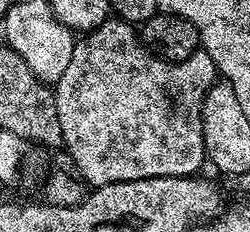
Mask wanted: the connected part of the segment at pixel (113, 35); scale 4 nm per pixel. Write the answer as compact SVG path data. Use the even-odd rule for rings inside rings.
M105 19L97 29L85 32L77 40L70 64L62 71L62 79L54 82L63 148L68 149L77 171L92 187L134 179L199 174L200 164L203 166L206 161L202 131L204 95L217 80L216 64L206 50L198 48L194 55L178 62L164 61L142 44L137 30L128 22Z

